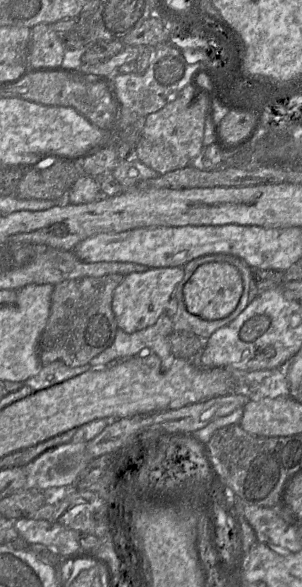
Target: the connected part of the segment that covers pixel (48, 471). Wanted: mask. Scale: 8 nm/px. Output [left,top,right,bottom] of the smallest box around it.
[24,442,91,492]

